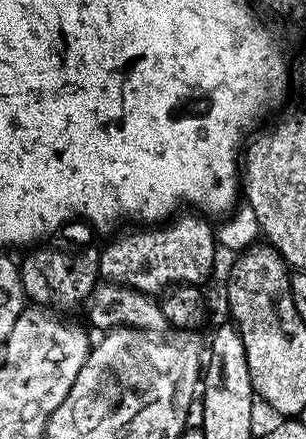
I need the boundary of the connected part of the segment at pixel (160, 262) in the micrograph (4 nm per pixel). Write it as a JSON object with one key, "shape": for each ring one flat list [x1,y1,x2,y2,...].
{"shape":[[176,215,162,226,132,227,132,232,121,233,112,244,102,245,97,256,100,277,153,297,158,297,176,284,206,285,215,268,216,229,212,221,202,215,183,215]]}

